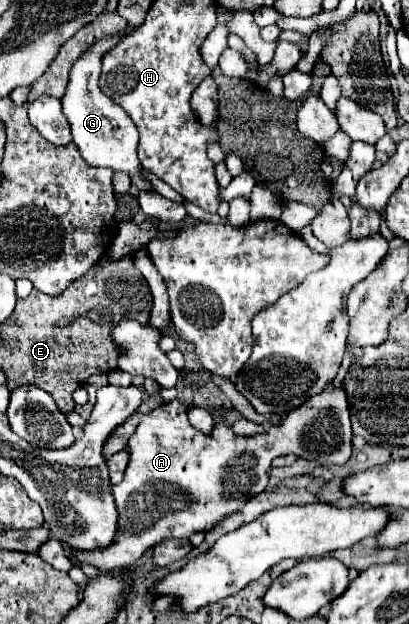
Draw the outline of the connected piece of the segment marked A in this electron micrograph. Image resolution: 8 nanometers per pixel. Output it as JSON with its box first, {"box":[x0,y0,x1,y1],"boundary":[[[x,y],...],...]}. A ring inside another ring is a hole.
{"box":[71,381,353,573],"boundary":[[[329,381],[323,393],[305,401],[305,405],[291,409],[289,413],[281,413],[275,425],[271,425],[265,433],[255,437],[237,437],[231,431],[231,425],[227,425],[227,421],[215,423],[213,433],[205,435],[189,425],[187,411],[177,399],[169,401],[157,407],[153,413],[143,415],[141,423],[137,425],[137,431],[129,437],[127,449],[131,459],[125,471],[125,479],[119,485],[113,485],[115,503],[119,511],[119,533],[115,543],[91,553],[73,549],[71,557],[95,565],[101,573],[125,573],[153,545],[159,545],[165,539],[189,537],[191,533],[205,531],[223,517],[233,515],[253,493],[261,493],[267,487],[267,469],[275,457],[293,453],[301,459],[315,461],[317,465],[343,465],[351,457],[351,437],[353,433],[349,421],[347,393],[343,383],[335,387],[333,381]]]}

